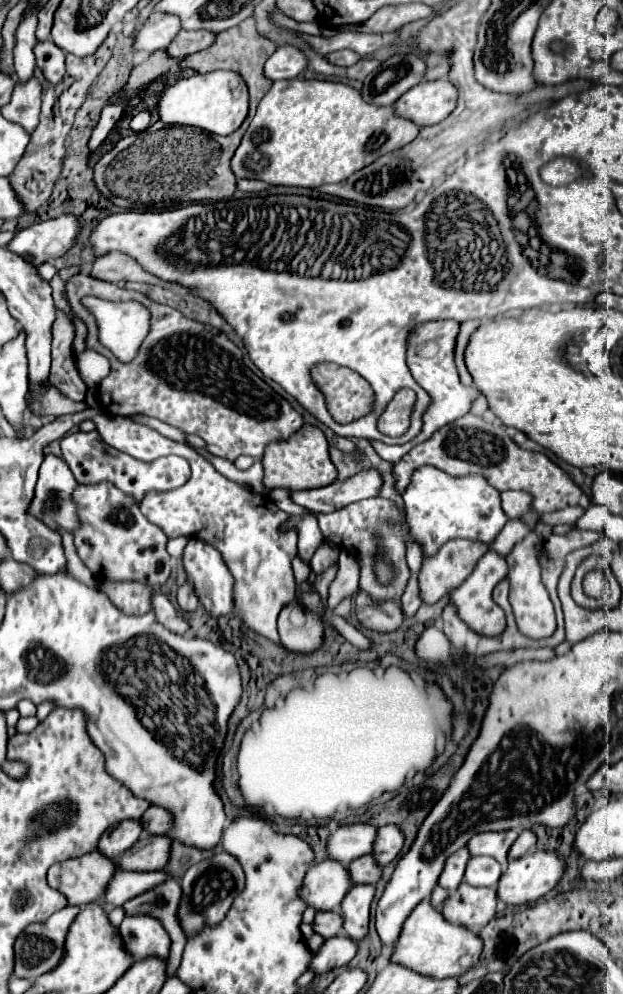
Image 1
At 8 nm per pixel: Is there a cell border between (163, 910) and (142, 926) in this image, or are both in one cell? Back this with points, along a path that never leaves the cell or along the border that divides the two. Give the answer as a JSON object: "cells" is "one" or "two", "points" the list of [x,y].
{"cells":"two","points":[[126,916],[149,915],[149,917],[158,919],[161,922],[161,925],[163,925],[171,938],[170,955],[166,960]]}

